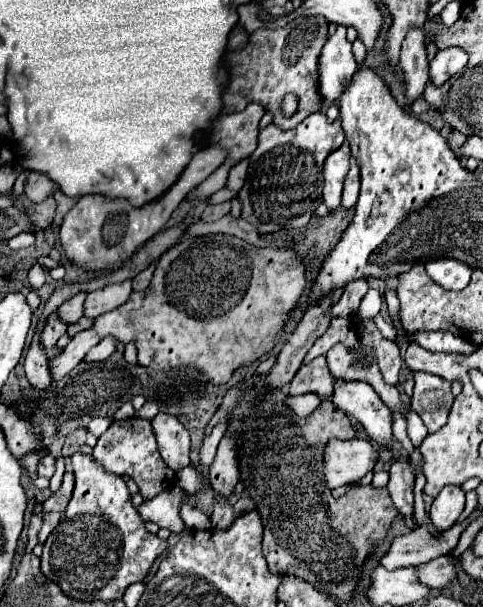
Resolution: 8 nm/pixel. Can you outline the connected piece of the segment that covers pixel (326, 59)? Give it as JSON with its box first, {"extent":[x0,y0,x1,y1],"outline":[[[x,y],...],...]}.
{"extent":[319,26,357,102],"outline":[[[339,26],[329,42],[325,44],[319,60],[319,76],[321,76],[321,96],[329,102],[335,102],[345,84],[353,78],[357,70],[357,62],[351,52],[351,42],[345,38],[345,26]]]}

